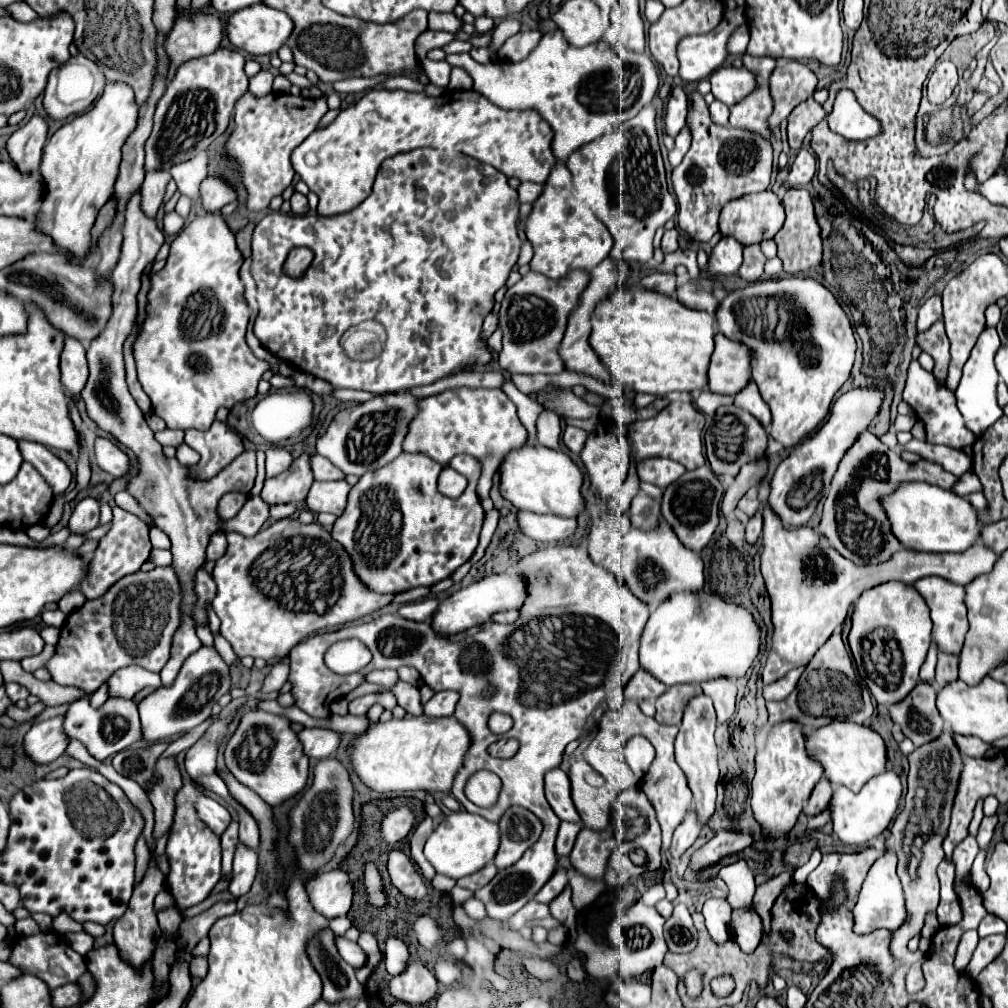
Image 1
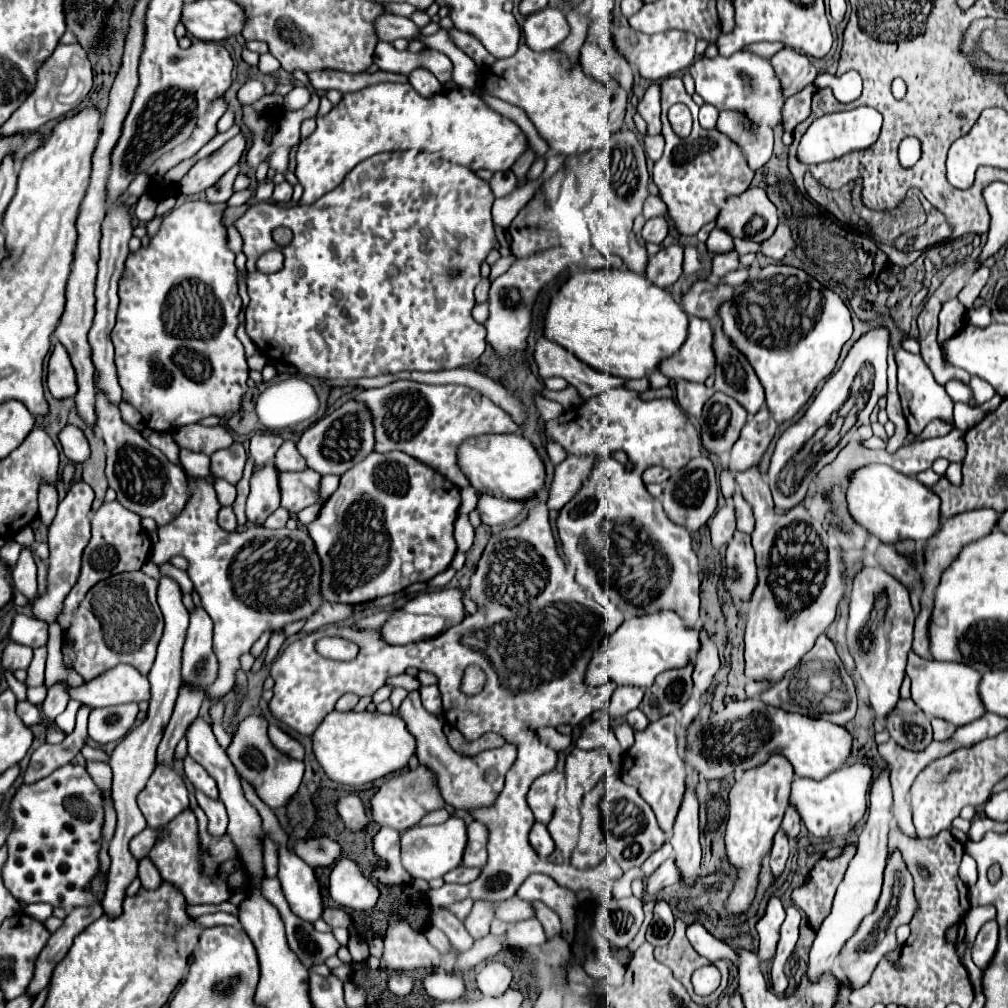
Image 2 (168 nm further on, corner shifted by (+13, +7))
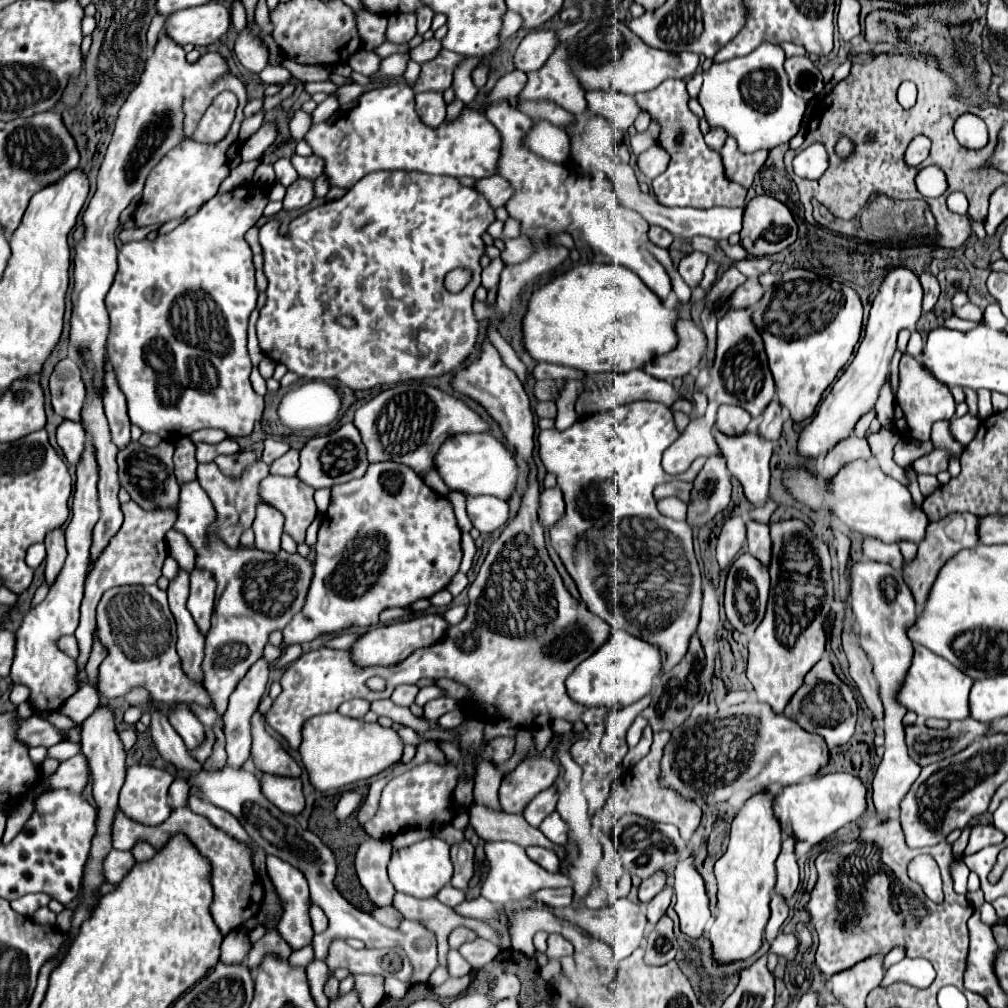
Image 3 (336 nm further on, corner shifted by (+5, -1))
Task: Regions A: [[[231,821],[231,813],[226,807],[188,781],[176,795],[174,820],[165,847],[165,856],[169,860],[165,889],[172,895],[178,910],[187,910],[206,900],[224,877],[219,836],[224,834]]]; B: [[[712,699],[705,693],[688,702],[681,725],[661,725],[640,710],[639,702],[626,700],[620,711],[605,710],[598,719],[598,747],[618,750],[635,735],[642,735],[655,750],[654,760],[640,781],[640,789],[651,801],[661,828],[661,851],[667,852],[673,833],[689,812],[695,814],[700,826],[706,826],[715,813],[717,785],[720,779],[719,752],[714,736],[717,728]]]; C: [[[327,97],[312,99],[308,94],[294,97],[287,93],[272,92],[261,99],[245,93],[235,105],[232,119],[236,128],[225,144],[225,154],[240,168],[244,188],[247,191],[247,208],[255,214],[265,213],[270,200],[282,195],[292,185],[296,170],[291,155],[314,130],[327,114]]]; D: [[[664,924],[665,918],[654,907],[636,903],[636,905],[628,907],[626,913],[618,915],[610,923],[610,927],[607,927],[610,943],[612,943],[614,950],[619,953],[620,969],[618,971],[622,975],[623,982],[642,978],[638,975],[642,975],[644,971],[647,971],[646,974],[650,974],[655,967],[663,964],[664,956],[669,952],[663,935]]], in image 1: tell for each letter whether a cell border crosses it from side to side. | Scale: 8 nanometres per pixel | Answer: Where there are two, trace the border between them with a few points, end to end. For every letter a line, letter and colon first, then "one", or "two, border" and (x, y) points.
A: two, border (202, 792), (192, 802), (192, 810), (194, 815), (218, 836)
B: two, border (679, 726), (673, 753), (675, 763), (686, 777), (687, 787), (691, 793), (692, 810)
C: one
D: one

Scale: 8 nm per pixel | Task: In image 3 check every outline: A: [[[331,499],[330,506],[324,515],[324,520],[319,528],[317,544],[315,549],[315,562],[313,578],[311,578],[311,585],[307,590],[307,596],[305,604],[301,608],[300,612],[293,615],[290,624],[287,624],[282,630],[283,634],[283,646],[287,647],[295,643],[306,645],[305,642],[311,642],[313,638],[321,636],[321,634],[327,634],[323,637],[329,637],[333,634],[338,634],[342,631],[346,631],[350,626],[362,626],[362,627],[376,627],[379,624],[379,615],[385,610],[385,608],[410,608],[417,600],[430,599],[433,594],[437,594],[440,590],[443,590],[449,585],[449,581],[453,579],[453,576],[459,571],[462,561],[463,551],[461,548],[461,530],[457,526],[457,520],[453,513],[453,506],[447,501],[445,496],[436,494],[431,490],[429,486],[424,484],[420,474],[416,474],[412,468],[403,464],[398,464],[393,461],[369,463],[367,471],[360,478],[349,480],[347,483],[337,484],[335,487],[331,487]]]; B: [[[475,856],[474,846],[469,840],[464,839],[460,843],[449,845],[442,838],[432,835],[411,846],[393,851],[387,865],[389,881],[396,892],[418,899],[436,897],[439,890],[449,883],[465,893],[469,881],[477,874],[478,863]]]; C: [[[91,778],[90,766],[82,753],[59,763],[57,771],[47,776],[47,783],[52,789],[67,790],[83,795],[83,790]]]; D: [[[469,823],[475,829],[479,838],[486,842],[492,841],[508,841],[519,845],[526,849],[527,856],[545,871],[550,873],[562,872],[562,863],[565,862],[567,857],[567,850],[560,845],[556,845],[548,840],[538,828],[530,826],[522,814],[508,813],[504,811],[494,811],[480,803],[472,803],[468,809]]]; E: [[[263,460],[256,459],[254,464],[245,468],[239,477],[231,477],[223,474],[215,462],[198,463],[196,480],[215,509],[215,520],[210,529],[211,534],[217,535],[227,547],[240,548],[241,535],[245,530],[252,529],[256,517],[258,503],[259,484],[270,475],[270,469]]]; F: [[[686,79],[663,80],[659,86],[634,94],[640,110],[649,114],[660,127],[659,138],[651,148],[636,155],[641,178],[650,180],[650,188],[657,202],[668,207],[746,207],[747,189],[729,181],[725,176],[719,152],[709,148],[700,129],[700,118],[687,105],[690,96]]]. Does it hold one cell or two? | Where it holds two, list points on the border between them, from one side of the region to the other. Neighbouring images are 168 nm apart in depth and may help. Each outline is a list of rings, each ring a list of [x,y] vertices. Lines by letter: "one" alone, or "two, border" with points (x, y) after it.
A: one
B: two, border (451, 845), (449, 854), (453, 869), (450, 882)
C: one
D: two, border (526, 849), (530, 845), (538, 845), (550, 849), (562, 862)
E: one
F: two, border (657, 143), (664, 149), (669, 158), (667, 167), (650, 182)

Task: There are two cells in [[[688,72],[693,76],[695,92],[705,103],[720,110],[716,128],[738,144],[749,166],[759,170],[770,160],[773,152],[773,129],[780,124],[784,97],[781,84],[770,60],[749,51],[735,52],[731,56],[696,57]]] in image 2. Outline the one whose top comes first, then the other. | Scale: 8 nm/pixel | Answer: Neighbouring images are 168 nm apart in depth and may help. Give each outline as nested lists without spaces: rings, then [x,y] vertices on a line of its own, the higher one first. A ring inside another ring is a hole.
[[[749,51],[735,52],[731,56],[696,57],[688,72],[693,76],[695,92],[705,103],[720,111],[740,111],[754,127],[775,127],[780,124],[784,97],[781,84],[770,60]]]
[[[720,111],[716,128],[742,148],[749,166],[755,171],[770,160],[774,150],[774,127],[754,127],[740,111]]]

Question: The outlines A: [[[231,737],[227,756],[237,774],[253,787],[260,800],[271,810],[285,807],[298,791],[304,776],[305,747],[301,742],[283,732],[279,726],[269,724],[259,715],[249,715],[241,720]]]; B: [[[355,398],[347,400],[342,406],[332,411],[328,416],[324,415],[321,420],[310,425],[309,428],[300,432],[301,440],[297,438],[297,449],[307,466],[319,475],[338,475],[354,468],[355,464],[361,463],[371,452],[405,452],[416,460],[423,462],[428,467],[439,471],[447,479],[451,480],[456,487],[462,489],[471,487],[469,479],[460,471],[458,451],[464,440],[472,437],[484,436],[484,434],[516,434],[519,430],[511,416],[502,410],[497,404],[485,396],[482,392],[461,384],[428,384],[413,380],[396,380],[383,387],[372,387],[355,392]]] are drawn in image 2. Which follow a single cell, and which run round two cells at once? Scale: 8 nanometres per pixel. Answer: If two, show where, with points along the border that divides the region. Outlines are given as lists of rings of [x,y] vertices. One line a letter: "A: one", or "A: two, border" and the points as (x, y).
A: two, border (270, 724), (267, 727), (267, 737), (270, 742), (284, 754), (302, 761)
B: two, border (354, 398), (362, 401), (370, 409), (374, 427), (375, 450)

